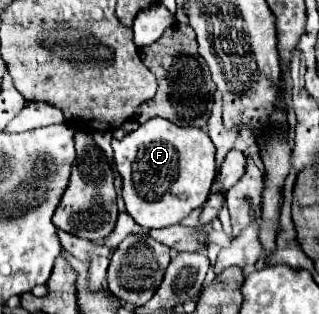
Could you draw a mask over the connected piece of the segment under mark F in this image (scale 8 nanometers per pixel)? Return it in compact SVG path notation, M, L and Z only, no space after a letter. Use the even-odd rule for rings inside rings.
M151 118L125 138L113 138L111 146L123 176L125 208L143 228L177 224L207 200L217 168L215 146L201 128L181 128L165 118Z

